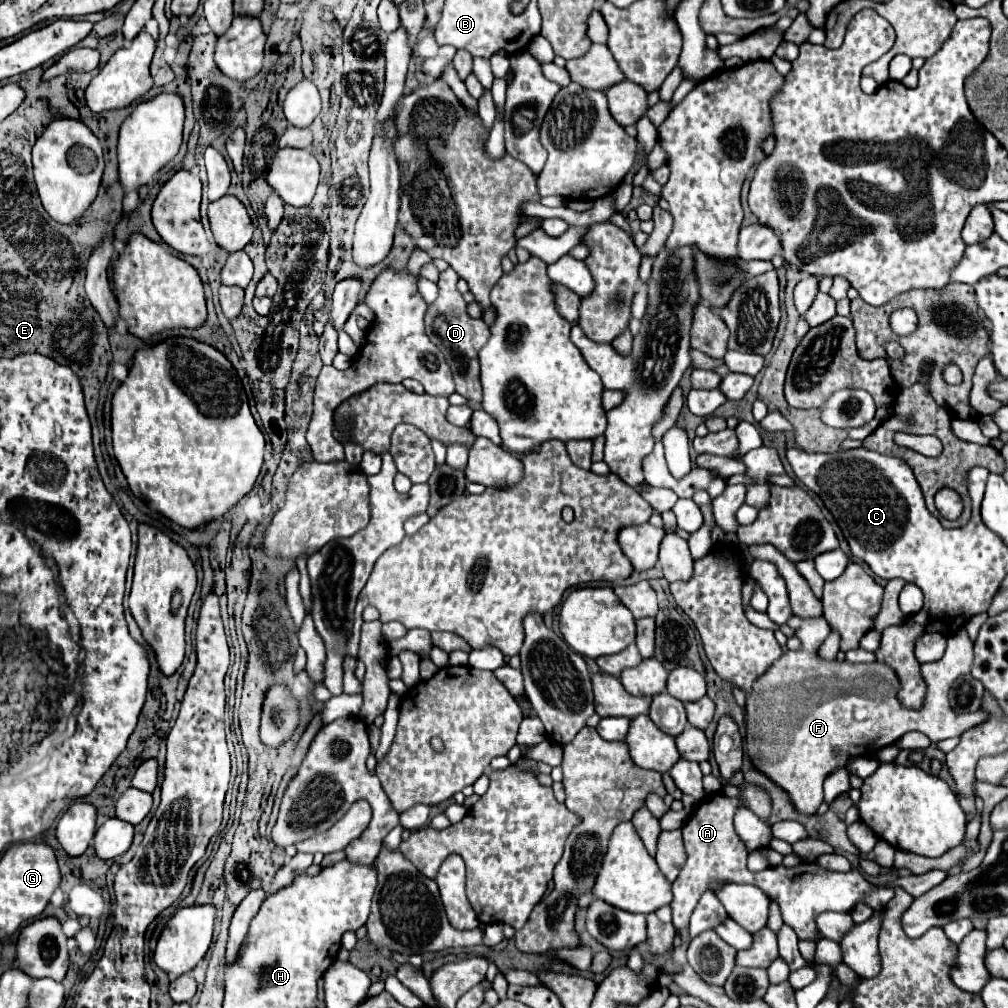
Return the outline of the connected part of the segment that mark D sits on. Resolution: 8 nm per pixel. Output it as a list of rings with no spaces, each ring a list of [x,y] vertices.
[[[447,268],[439,278],[439,298],[429,304],[425,314],[425,330],[429,340],[445,354],[455,380],[455,392],[465,396],[471,404],[481,404],[481,382],[479,382],[479,350],[487,344],[491,332],[483,320],[475,320],[467,314],[467,302],[457,290],[457,272]]]

